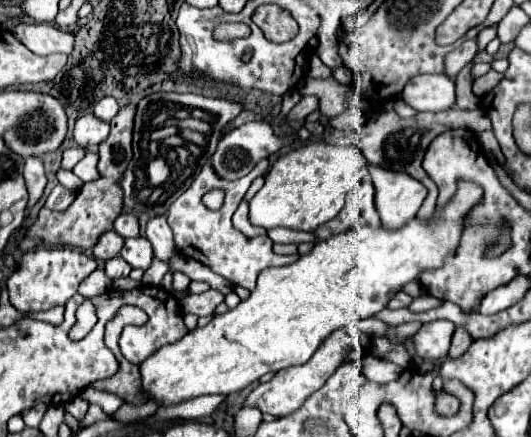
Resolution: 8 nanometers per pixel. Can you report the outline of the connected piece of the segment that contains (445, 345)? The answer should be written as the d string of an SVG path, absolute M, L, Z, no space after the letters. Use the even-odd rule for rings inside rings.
M445 319L423 323L419 333L413 337L416 351L415 362L427 361L427 363L440 366L447 358L453 333L455 333L455 325Z

